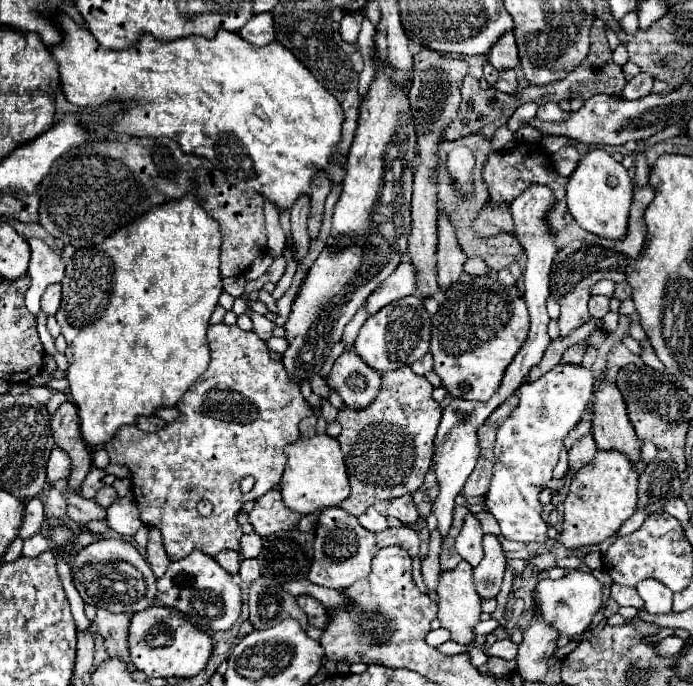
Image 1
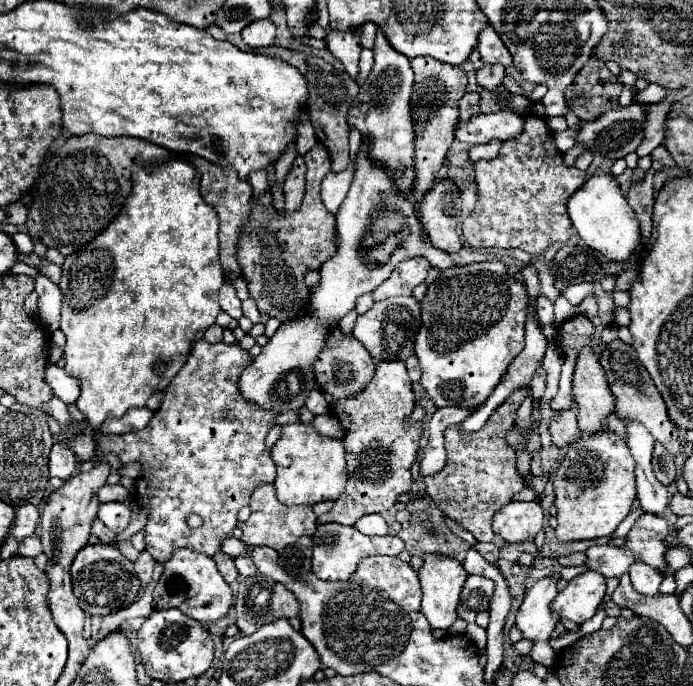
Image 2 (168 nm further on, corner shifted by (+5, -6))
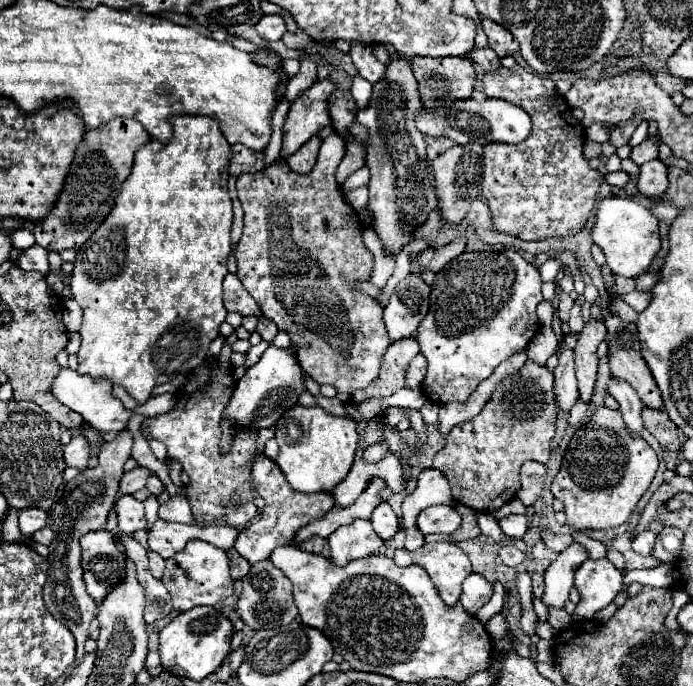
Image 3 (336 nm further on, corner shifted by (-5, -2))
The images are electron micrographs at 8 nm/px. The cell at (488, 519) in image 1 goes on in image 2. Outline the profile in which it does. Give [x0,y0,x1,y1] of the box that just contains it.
[423,388,529,548]

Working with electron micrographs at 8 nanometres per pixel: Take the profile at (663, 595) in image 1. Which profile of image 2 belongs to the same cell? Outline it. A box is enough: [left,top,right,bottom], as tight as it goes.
[629,562,663,596]

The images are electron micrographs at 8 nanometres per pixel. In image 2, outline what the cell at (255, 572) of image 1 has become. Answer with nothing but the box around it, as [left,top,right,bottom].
[235,484,317,576]

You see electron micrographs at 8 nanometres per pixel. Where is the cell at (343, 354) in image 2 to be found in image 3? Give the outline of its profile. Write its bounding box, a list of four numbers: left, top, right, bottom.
[235,132,391,394]

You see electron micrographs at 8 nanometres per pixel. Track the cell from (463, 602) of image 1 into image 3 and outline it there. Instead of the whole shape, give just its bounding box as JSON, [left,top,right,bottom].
[393,542,471,608]

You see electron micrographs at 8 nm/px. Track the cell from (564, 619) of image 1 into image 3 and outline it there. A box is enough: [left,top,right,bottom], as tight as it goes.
[573,560,623,620]

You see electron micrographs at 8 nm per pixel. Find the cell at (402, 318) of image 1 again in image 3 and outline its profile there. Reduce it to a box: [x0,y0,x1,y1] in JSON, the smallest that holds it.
[383,274,431,342]

